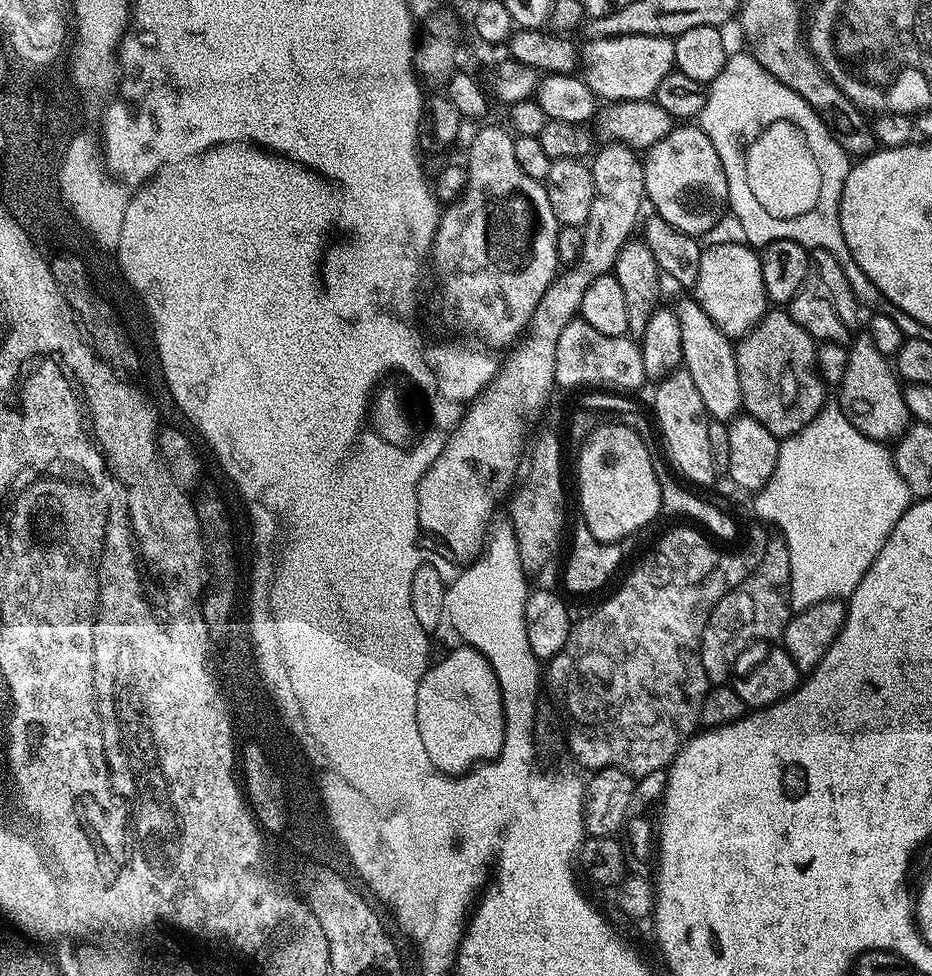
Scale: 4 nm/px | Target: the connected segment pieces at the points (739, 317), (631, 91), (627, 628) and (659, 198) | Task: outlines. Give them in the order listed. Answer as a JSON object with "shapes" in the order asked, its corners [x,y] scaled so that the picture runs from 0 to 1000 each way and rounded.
{"shapes":[[[[802,249],[794,250],[764,250],[753,257],[753,273],[749,273],[749,289],[745,296],[745,306],[751,310],[753,318],[783,346],[797,346],[806,339],[826,316],[826,308],[822,301],[822,293],[818,293],[818,273],[815,259],[810,253]]],[[[667,37],[632,41],[624,49],[624,81],[645,103],[701,101],[710,82],[723,73],[723,44],[715,37]]],[[[734,539],[738,541],[725,541],[722,545],[717,545],[700,561],[700,567],[692,572],[688,578],[682,578],[678,582],[678,587],[665,598],[665,603],[658,609],[653,615],[648,615],[632,631],[620,634],[613,640],[606,661],[599,666],[597,672],[587,677],[586,680],[586,705],[592,708],[592,713],[597,716],[597,721],[606,730],[609,735],[605,742],[609,745],[607,749],[607,759],[609,766],[617,776],[617,779],[627,789],[643,789],[646,787],[670,787],[677,791],[679,796],[686,797],[697,793],[707,787],[716,788],[721,779],[730,772],[734,763],[748,753],[752,745],[751,728],[753,727],[753,715],[758,715],[761,707],[761,699],[758,695],[758,686],[753,686],[753,674],[751,673],[751,655],[755,639],[760,631],[766,625],[766,621],[788,600],[792,600],[805,588],[809,588],[809,583],[818,577],[818,568],[822,568],[825,546],[819,545],[821,542],[807,541],[803,545],[803,554],[798,557],[795,566],[776,566],[750,540]]],[[[734,125],[722,130],[710,145],[690,157],[691,200],[700,208],[703,220],[710,222],[719,232],[736,240],[751,244],[773,225],[781,208],[779,174],[775,174],[775,162],[766,154],[766,145],[758,141],[750,129]]]]}

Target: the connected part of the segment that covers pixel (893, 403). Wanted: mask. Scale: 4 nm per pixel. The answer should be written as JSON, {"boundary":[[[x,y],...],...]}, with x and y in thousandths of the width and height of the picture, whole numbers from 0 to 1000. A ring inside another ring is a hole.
{"boundary":[[[923,342],[917,348],[918,345],[909,353],[907,385],[899,394],[900,416],[908,428],[912,428],[914,435],[925,445],[929,445],[929,449],[945,453],[960,452],[976,434],[968,390],[954,366],[945,363],[942,355],[938,355],[938,346]]]}

